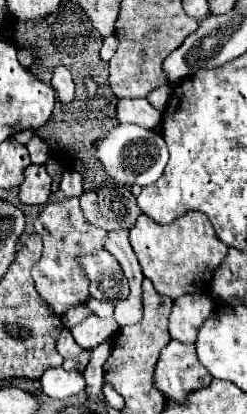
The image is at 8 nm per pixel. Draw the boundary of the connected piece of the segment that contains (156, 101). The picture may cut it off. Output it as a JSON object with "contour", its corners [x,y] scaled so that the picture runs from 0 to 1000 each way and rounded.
{"contour":[[[664,205],[664,210],[640,210],[640,215],[623,215],[623,225],[607,225],[607,234],[599,234],[599,244],[607,244],[607,254],[623,258],[623,263],[640,263],[640,268],[656,268],[664,258],[672,258],[672,249],[680,249],[680,234],[688,234],[688,210],[680,205]]]}

